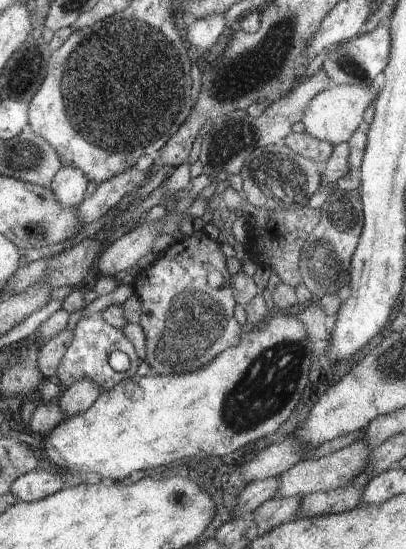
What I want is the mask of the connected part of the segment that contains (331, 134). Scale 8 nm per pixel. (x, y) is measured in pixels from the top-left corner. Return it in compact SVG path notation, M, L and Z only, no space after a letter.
M336 85L321 91L305 109L302 122L307 133L315 138L330 142L333 146L348 141L352 134L364 123L363 113L369 106L373 107L377 100L379 89L373 85Z

